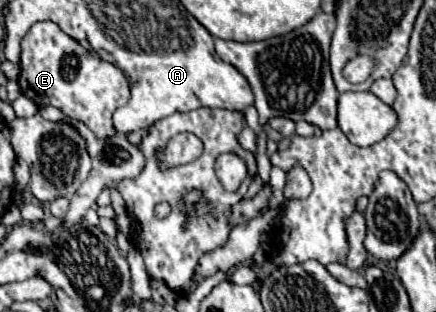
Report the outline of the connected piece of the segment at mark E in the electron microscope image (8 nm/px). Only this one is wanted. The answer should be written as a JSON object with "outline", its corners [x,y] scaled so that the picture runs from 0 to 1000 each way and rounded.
{"outline":[[[80,74],[48,131],[44,285],[85,337],[122,337],[149,369],[190,388],[222,439],[264,433],[255,369],[296,324],[296,266],[287,240],[255,202],[190,157],[167,119],[144,106],[126,74]]]}

